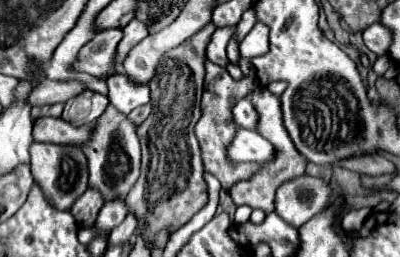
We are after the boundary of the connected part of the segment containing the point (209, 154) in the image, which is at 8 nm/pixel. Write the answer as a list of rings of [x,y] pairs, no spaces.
[[[206,61],[206,79],[204,79],[204,93],[202,93],[202,117],[196,123],[196,137],[200,141],[200,149],[202,149],[202,161],[204,161],[204,169],[208,173],[212,173],[220,183],[222,189],[230,191],[234,183],[238,181],[246,181],[250,179],[258,169],[262,169],[260,163],[232,163],[228,159],[228,147],[236,135],[236,123],[232,119],[232,107],[236,105],[238,99],[246,97],[252,93],[252,89],[256,87],[256,77],[244,75],[242,79],[232,79],[228,75],[228,71],[220,65],[214,65],[212,61]]]

